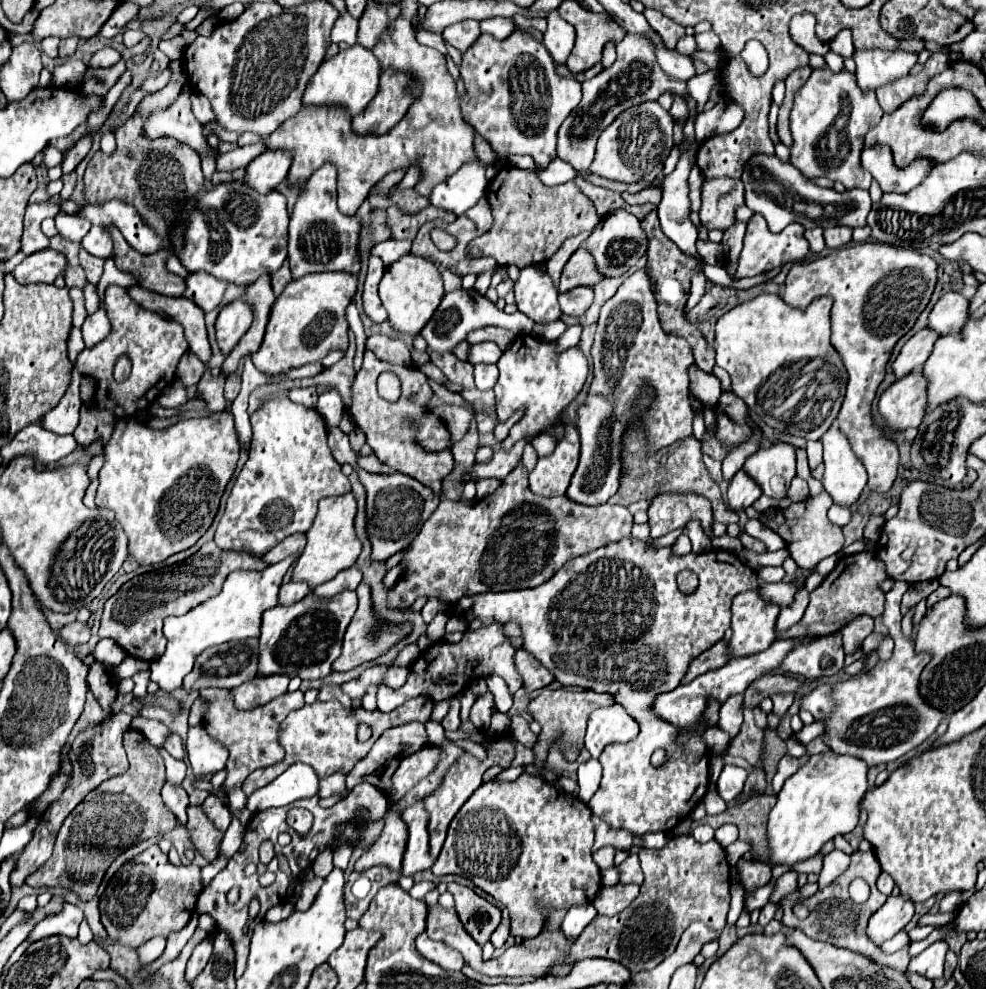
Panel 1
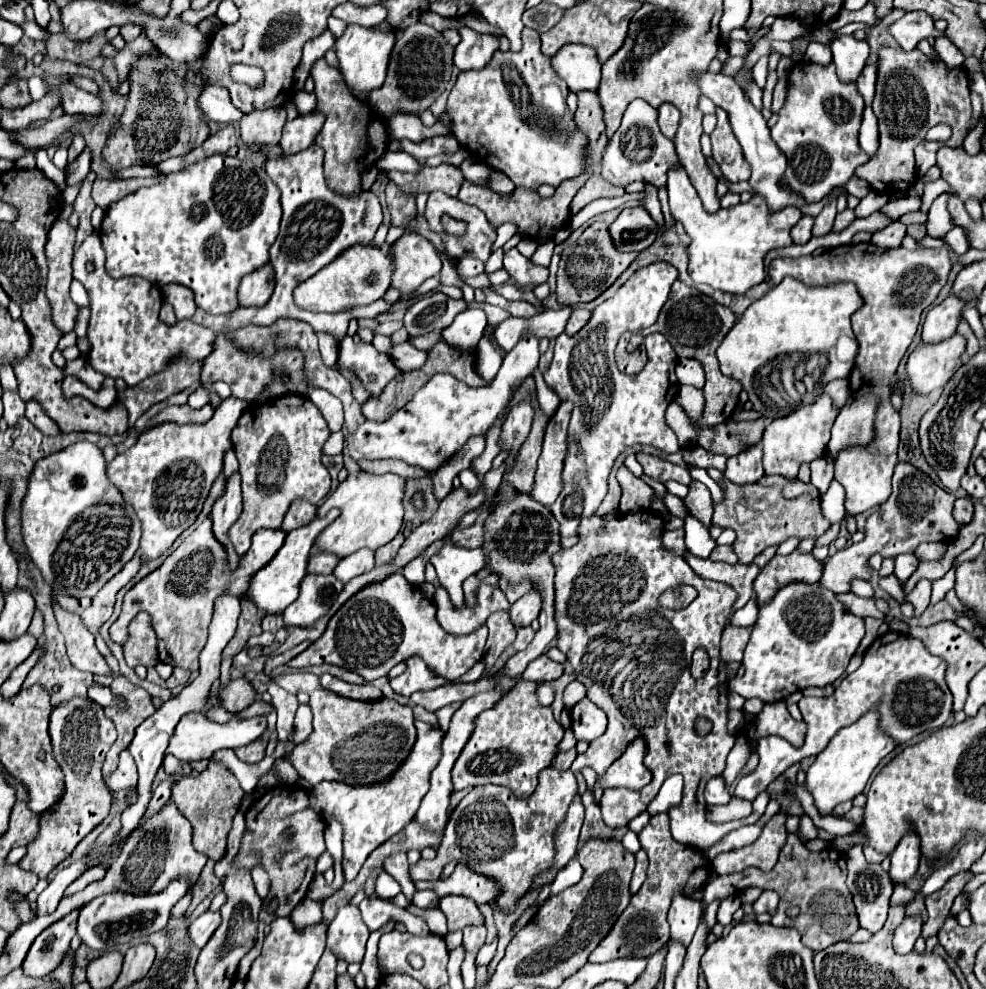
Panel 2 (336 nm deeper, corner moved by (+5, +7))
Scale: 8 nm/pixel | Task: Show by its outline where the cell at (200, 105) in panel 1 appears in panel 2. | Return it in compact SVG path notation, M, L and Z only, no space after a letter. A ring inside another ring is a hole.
M285 108L253 110L243 114L239 126L243 132L243 142L249 146L277 144L281 140L281 130L285 124Z

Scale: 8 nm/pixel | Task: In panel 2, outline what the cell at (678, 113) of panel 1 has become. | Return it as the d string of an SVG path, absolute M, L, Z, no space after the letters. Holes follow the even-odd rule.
M679 164L669 168L669 208L673 220L679 220L691 238L687 246L689 254L689 276L693 282L709 284L715 290L729 294L745 294L751 286L765 280L763 258L771 248L781 248L791 244L789 230L801 218L799 208L783 208L777 214L769 214L765 200L753 194L747 204L737 204L729 210L719 208L717 212L705 212L697 190L693 188L689 174Z

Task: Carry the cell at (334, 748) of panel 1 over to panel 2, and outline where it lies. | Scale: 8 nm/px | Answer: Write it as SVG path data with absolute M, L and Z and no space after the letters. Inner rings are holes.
M291 672L275 682L287 682L289 692L307 692L311 696L313 732L301 744L295 744L291 752L285 752L285 760L303 776L311 786L321 780L335 780L345 784L371 784L385 780L393 774L393 768L405 760L415 740L411 706L401 706L395 700L381 698L373 702L351 700L339 696L321 686L319 676L311 672Z

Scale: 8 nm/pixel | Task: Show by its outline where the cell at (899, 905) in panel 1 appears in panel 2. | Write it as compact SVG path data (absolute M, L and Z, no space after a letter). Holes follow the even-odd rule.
M907 834L891 854L891 870L889 870L891 882L907 884L917 874L919 858L921 858L919 838L917 834Z

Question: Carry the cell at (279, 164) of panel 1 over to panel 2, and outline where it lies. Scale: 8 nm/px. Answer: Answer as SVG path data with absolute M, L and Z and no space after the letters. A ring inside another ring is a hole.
M305 114L287 122L283 128L281 142L279 142L283 154L297 154L309 148L323 126L323 120L325 118L321 114Z

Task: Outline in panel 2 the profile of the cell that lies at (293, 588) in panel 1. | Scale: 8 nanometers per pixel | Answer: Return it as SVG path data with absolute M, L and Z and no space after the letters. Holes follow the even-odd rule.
M319 552L315 556L309 558L309 566L307 566L307 574L331 574L333 568L337 566L337 556L333 554L325 554Z

